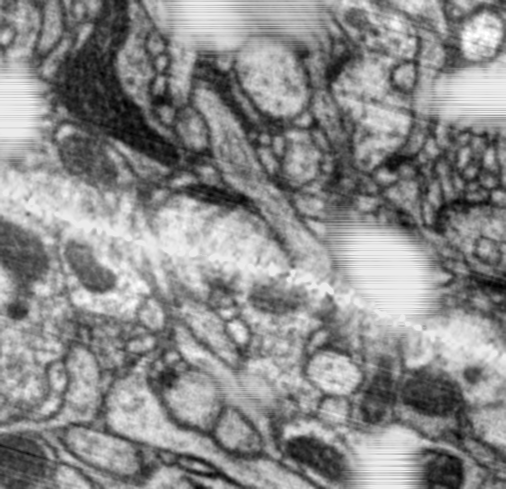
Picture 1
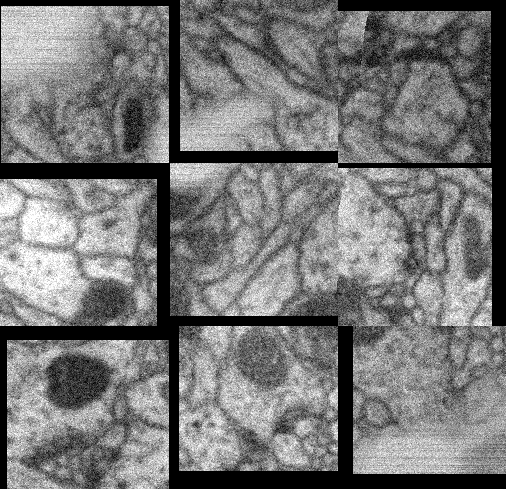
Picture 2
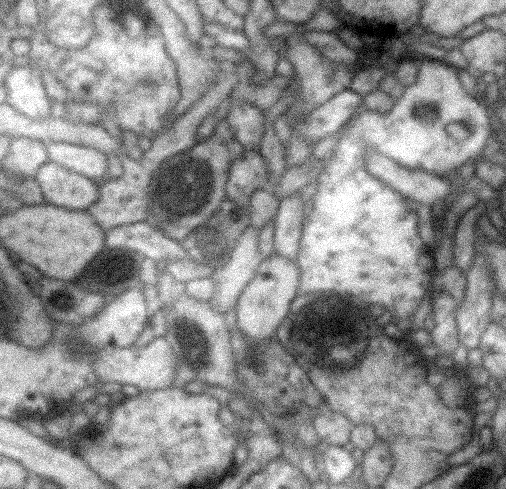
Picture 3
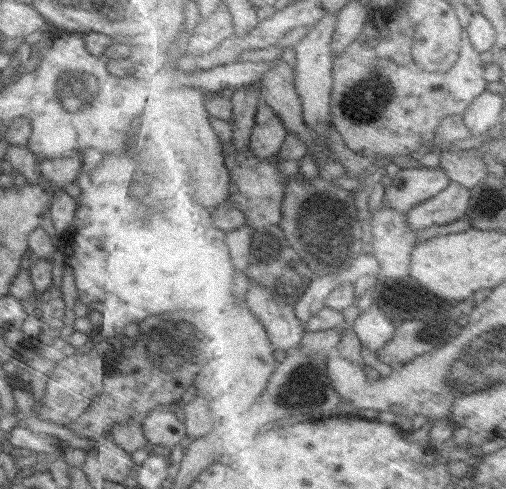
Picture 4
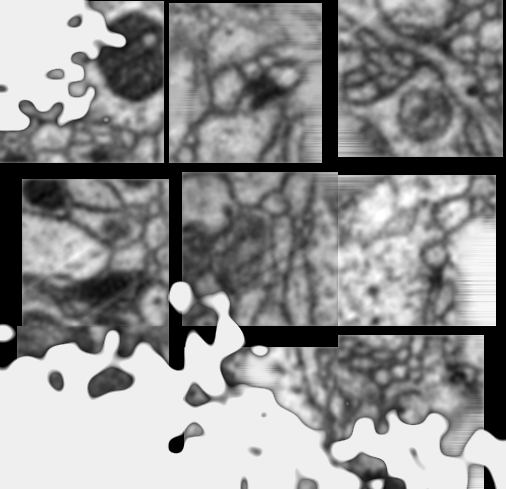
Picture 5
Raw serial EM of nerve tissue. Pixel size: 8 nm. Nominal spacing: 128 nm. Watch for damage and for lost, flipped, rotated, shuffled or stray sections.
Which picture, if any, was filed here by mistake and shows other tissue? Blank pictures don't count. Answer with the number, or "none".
1

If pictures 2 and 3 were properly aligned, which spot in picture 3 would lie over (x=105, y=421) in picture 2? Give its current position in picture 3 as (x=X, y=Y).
(x=102, y=390)

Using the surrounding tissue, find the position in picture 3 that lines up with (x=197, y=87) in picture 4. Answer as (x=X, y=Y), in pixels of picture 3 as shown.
(x=309, y=60)

